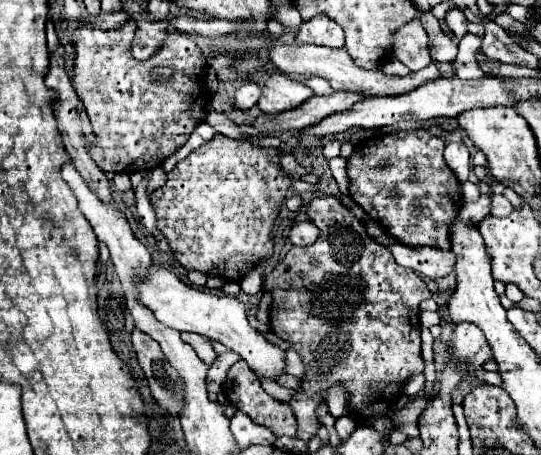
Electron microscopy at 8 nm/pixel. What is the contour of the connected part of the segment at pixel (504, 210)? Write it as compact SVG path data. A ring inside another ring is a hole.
M494 195L492 199L492 206L490 214L497 217L506 217L514 210L511 203L504 195Z

